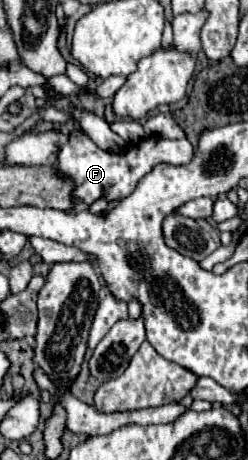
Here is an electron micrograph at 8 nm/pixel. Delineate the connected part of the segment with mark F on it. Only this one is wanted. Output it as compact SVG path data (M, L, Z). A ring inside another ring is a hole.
M74 134L70 142L60 150L58 160L56 160L56 172L60 178L70 178L74 188L70 192L74 202L86 202L92 204L98 198L104 200L116 200L128 196L138 180L152 170L158 162L168 162L168 164L188 164L192 158L192 144L182 138L182 140L168 140L160 136L148 136L146 142L130 146L126 152L106 152L100 150L90 138L84 134Z

